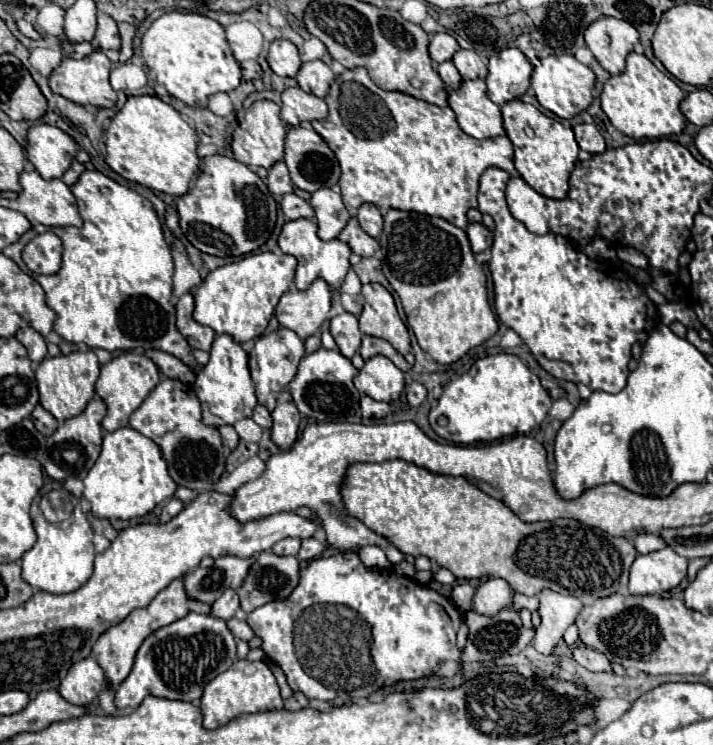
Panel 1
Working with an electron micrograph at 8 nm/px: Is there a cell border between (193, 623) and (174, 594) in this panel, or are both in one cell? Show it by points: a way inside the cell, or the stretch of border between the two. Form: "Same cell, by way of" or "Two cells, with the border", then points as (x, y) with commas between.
Two cells, with the border (130, 672), (142, 642), (152, 632), (156, 632), (156, 630), (168, 626), (168, 624), (173, 624), (176, 620), (185, 618), (190, 612), (213, 615)

